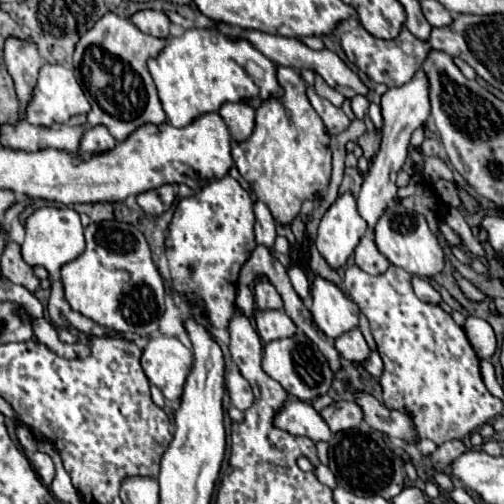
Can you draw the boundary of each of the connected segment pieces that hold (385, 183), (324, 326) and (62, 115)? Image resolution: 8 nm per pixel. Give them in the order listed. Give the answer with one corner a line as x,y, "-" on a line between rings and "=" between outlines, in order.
417,71
415,77
401,85
401,87
391,87
383,97
381,97
381,113
383,113
383,141
381,141
381,149
371,165
369,175
363,179
361,191
357,195
357,211
359,215
365,219
369,231
375,231
375,223
379,221
379,217
383,215
383,211
387,209
387,205
395,199
397,187
395,187
395,177
397,171
401,169
401,165
407,159
407,147
409,147
409,139
411,133
423,125
429,115
431,115
431,107
429,107
429,81
425,71
=
315,277
313,287
313,305
311,305
311,317
315,325
329,337
337,339
345,331
351,331
357,327
359,319
359,307
347,299
341,289
337,289
333,283
=
43,65
39,71
39,81
35,87
35,97
29,103
29,109
25,113
25,119
33,125
53,125
55,121
67,121
73,115
87,115
91,109
83,89
77,85
77,79
71,69
65,69
63,65

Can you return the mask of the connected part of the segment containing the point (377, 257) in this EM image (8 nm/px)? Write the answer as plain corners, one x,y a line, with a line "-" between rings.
363,235
361,237
361,243
355,249
355,263
363,271
367,271
369,275
381,275
389,267
387,257
379,253
379,249
375,245
375,239
371,235

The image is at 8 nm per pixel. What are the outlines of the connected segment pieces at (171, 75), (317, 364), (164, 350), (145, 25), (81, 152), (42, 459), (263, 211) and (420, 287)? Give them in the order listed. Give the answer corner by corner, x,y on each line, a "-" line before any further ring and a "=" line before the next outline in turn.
193,27
179,37
171,37
165,49
155,59
149,59
149,71
167,121
175,127
187,127
205,113
217,113
229,101
243,101
257,109
269,97
283,97
283,87
277,81
277,63
269,61
247,39
231,39
217,29
=
297,331
297,335
289,337
289,339
277,339
277,341
271,341
265,345
265,349
263,349
263,371
271,379
281,383
281,387
289,395
293,395
301,401
315,401
317,397
325,395
333,383
333,377
335,377
333,369
329,367
327,359
323,357
323,353
301,331
=
153,337
153,339
149,339
147,347
143,349
141,365
143,365
143,371
145,371
147,379
151,381
151,385
161,389
165,399
169,399
171,403
179,403
185,379
193,367
193,353
177,337
=
137,11
131,21
137,25
137,29
141,29
143,33
149,33
153,37
159,39
167,39
169,37
169,19
163,11
=
97,125
93,129
89,129
83,139
81,139
81,145
77,149
77,155
81,159
87,159
95,153
105,153
109,149
113,149
117,145
117,141
109,135
109,131
103,127
103,125
=
35,451
33,455
33,467
37,471
37,475
41,477
41,481
51,487
51,481
55,477
55,465
51,461
51,457
47,453
41,453
41,451
=
263,201
255,203
255,217
257,217
257,223
255,223
255,241
259,245
273,247
275,237
277,237
277,231
275,231
277,227
275,227
273,215
269,213
269,207
=
413,277
413,289
417,293
417,297
425,303
433,303
433,305
439,305
441,303
441,295
421,277

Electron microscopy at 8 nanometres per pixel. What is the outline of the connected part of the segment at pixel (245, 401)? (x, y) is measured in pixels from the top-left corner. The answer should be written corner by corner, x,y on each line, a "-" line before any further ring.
231,365
227,373
227,391
233,407
245,411
249,409
249,405
253,405
253,393
249,389
249,383
245,381
245,377
241,377
241,373
237,373
235,365

